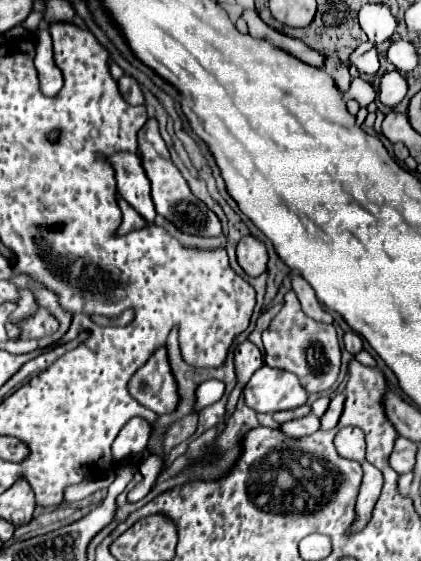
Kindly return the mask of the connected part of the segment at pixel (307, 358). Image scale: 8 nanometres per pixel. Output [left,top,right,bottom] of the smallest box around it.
[263,290,341,394]

